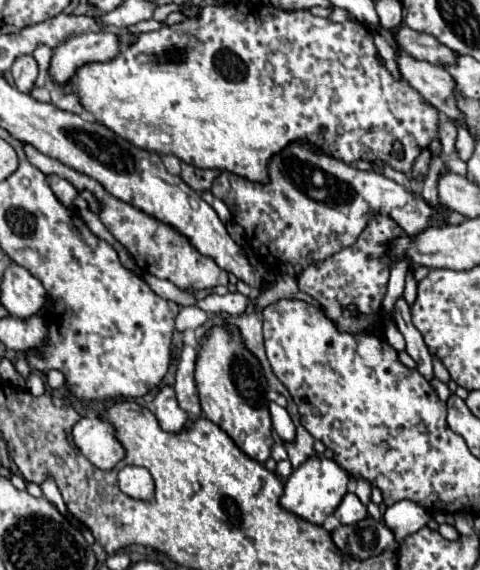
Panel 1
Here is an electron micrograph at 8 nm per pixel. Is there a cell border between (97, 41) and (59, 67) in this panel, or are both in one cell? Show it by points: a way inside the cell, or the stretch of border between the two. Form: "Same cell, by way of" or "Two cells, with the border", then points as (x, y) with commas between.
Same cell, by way of (72, 43)

